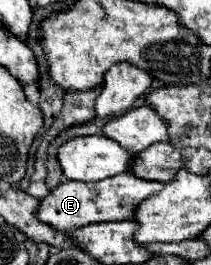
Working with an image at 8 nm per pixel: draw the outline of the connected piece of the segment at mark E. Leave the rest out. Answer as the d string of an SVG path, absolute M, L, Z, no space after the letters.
M132 172L116 174L104 178L100 182L62 182L56 190L52 190L38 208L38 218L60 232L74 232L74 228L84 228L86 224L108 222L108 220L126 220L134 216L134 208L146 198L162 188L162 182L142 180L132 176Z

